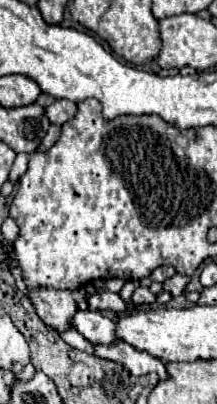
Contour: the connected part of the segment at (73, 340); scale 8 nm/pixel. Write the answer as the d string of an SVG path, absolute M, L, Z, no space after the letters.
M75 328L61 330L59 336L61 336L69 346L73 346L73 348L77 348L77 350L81 350L81 352L89 352L89 354L93 354L93 348L89 348L89 342L87 342Z

